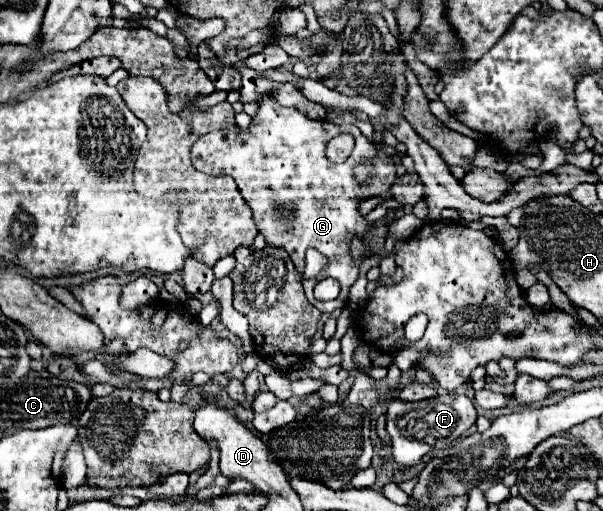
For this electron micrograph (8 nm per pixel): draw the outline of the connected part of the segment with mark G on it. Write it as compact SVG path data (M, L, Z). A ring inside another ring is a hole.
M268 94L258 98L256 104L258 104L258 112L252 118L252 124L248 128L232 128L232 130L226 130L226 132L216 130L216 132L210 132L210 134L198 138L198 142L192 146L194 168L204 172L204 174L210 174L210 176L232 176L236 180L238 190L242 192L246 204L254 212L254 222L256 222L260 234L268 240L270 246L284 248L290 254L290 258L292 258L292 262L294 262L294 266L300 274L304 272L304 254L306 254L308 248L316 248L320 254L326 256L326 260L328 260L326 268L314 280L302 280L302 284L304 284L306 298L310 300L310 304L314 304L320 312L330 314L330 312L346 306L348 290L358 278L360 264L362 264L362 260L366 260L370 256L370 250L364 246L366 244L364 238L368 236L372 226L366 226L366 218L358 214L360 200L356 196L356 190L358 190L360 184L354 178L352 168L356 164L360 164L362 160L370 160L376 166L376 172L392 172L394 162L384 152L374 150L372 142L352 124L336 126L336 124L330 124L326 120L310 120L308 116L304 116L296 108L280 106L276 102L276 98L268 96ZM338 130L344 130L344 132L352 134L354 140L356 140L352 156L344 164L332 164L326 158L326 144L334 136L338 136ZM324 278L336 278L342 286L340 296L332 302L320 302L312 294L314 286Z

